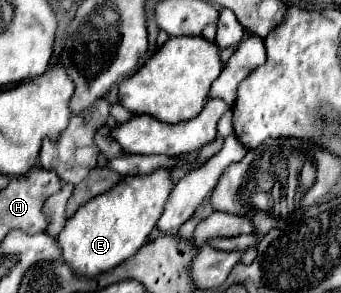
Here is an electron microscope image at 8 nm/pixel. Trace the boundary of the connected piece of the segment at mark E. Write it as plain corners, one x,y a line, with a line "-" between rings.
158,169
144,177
122,179
110,191
84,203
84,207
68,219
64,231
60,231
56,239
62,249
62,259
72,267
72,271
76,271
76,275
84,277
96,277
128,261
138,247
148,241
150,231
156,227
156,221
164,211
172,185
170,171

